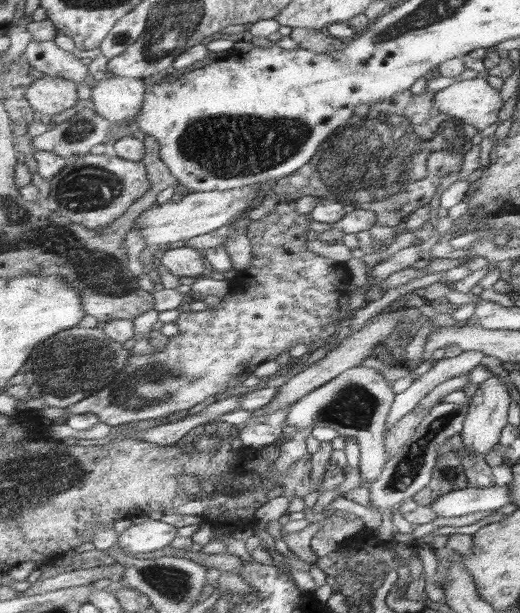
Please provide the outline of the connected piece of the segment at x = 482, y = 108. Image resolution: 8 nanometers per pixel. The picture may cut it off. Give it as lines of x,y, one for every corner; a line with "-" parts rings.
484,76
453,83
437,92
434,102
443,113
462,119
478,132
496,124
504,106
502,94

